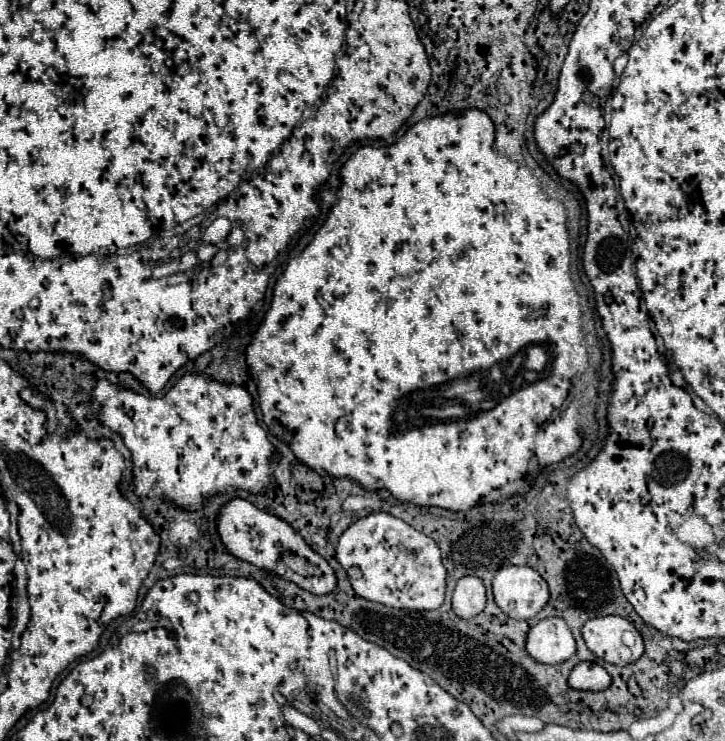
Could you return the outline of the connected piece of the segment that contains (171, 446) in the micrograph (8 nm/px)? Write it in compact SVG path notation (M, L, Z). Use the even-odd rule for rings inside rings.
M186 373L184 377L180 377L180 379L176 381L176 385L174 385L164 397L144 397L144 395L132 393L132 391L128 391L128 389L120 389L120 387L116 387L116 385L110 385L108 381L98 381L98 387L92 391L90 415L96 415L102 425L110 427L112 431L116 431L116 433L120 433L120 435L124 437L126 447L132 451L132 463L134 463L134 481L132 481L132 485L134 485L136 495L140 495L140 497L164 497L164 499L174 501L174 503L180 505L180 507L200 509L206 497L210 497L210 495L214 495L214 493L224 493L230 485L234 485L236 489L252 491L252 493L262 493L262 491L266 491L270 485L274 485L272 471L270 471L270 457L274 455L274 447L272 447L272 443L268 441L264 429L258 425L256 415L254 415L254 409L252 409L252 397L248 395L248 391L246 391L244 387L224 385L224 383L216 383L216 381L208 379L206 375Z

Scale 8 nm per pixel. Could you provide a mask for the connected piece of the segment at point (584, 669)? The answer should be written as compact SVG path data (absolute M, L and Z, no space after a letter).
M580 661L568 675L568 685L578 691L602 691L610 685L610 675L598 663Z

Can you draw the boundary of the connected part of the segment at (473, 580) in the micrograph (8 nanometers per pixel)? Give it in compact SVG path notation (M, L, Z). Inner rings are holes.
M462 577L456 583L454 595L452 595L452 609L458 617L474 617L478 613L482 613L486 605L486 589L482 579L478 577Z

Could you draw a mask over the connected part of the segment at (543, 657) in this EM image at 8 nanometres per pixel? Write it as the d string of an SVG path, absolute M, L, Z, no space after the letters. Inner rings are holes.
M560 617L538 621L526 637L526 653L540 663L558 665L576 653L574 637Z

